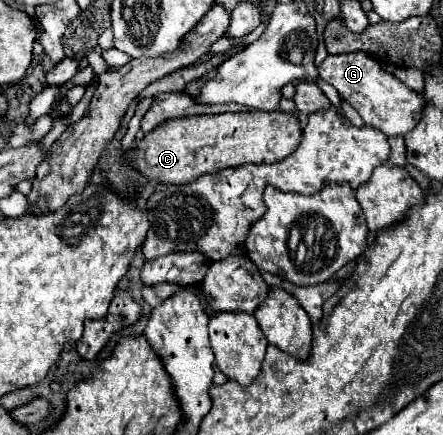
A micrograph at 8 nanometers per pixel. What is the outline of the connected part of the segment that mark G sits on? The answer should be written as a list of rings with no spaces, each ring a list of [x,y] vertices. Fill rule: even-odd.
[[[365,51],[327,55],[327,59],[319,65],[319,75],[327,83],[331,83],[339,91],[339,95],[345,97],[347,103],[351,103],[353,109],[357,109],[367,125],[383,131],[387,137],[403,137],[407,135],[407,131],[413,131],[413,127],[423,119],[427,105],[425,97],[419,91],[409,89],[395,75],[385,73],[379,61]]]

